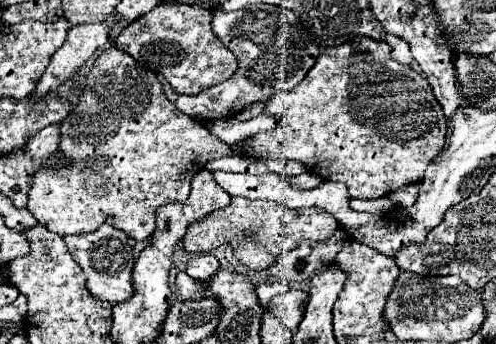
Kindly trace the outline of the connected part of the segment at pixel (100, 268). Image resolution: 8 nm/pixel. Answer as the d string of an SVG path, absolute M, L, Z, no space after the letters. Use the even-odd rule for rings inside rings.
M104 223L96 233L88 235L66 235L64 237L72 259L82 267L86 275L86 287L92 297L100 301L108 301L112 305L132 297L132 267L134 267L134 251L126 233L112 227L112 223Z

